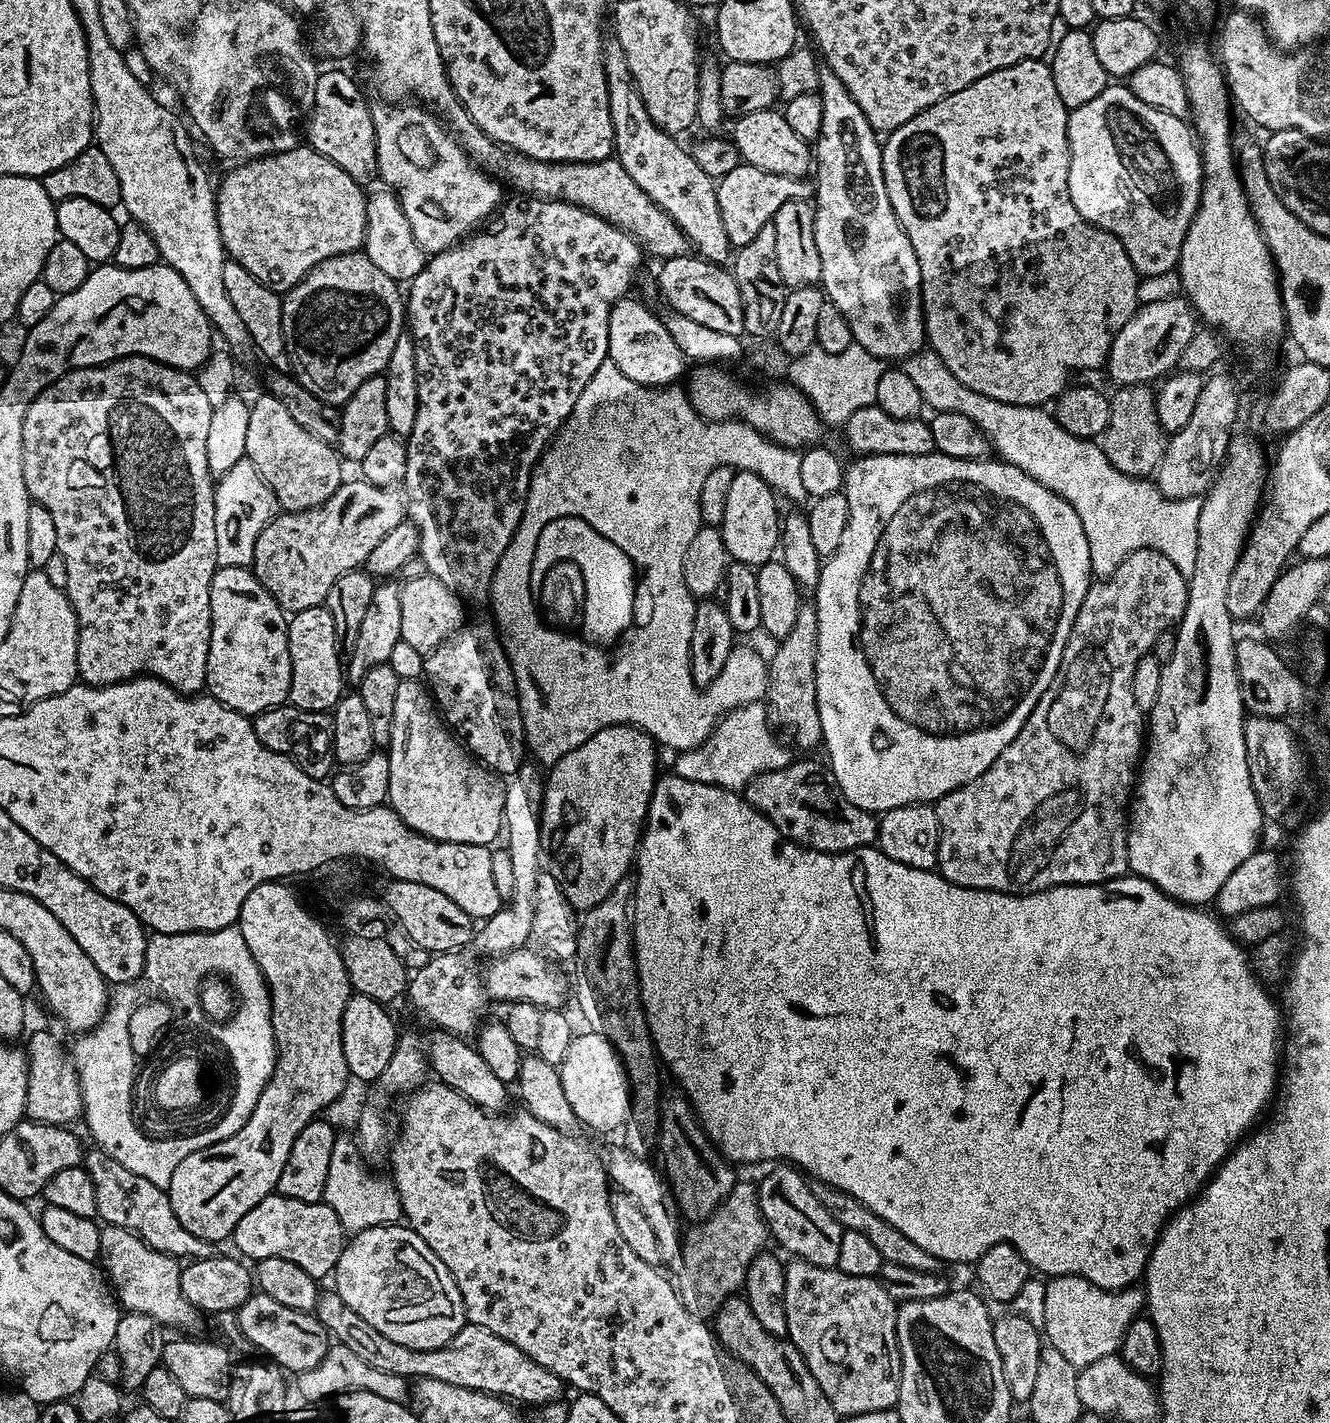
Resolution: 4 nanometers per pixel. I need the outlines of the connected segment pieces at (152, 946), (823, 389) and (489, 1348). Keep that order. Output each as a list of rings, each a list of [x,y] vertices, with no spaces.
[[[233,926],[214,930],[213,932],[184,932],[182,934],[152,934],[148,937],[146,960],[150,960],[156,952],[154,972],[158,972],[160,986],[168,996],[182,996],[184,1014],[190,1022],[202,1018],[200,1009],[200,986],[205,980],[216,977],[223,978],[232,986],[238,1001],[233,1013],[221,1022],[212,1020],[214,1032],[222,1038],[222,1056],[234,1062],[230,1080],[222,1092],[222,1108],[230,1114],[224,1118],[220,1126],[214,1130],[200,1134],[198,1138],[172,1140],[172,1142],[152,1142],[140,1136],[130,1122],[128,1112],[128,1088],[134,1066],[138,1058],[130,1056],[128,1040],[126,1040],[126,1024],[128,1014],[134,1004],[132,990],[128,984],[118,984],[111,989],[108,997],[108,1009],[104,1017],[91,1032],[83,1033],[71,1049],[70,1055],[76,1062],[76,1073],[80,1079],[80,1100],[84,1103],[83,1123],[88,1123],[88,1132],[96,1139],[95,1147],[105,1152],[114,1162],[122,1162],[126,1170],[146,1178],[146,1182],[154,1182],[154,1186],[167,1189],[170,1186],[170,1174],[194,1150],[202,1150],[214,1142],[222,1142],[222,1138],[230,1138],[250,1118],[266,1082],[274,1074],[276,1065],[276,1043],[272,1029],[272,995],[268,993],[268,983],[260,973],[258,962],[254,962],[254,954],[250,954],[250,946],[246,946],[246,938],[242,938],[239,927]]]
[[[855,342],[842,350],[842,354],[826,354],[826,350],[814,346],[806,350],[806,354],[795,357],[794,364],[800,368],[808,368],[806,395],[820,419],[828,426],[836,423],[839,425],[848,420],[854,410],[862,410],[876,403],[878,378],[882,378],[886,367],[885,361],[879,360]]]
[[[335,1289],[321,1291],[314,1315],[337,1343],[349,1347],[362,1362],[369,1363],[376,1370],[387,1372],[388,1376],[447,1382],[452,1386],[461,1386],[462,1389],[478,1389],[514,1402],[522,1400],[528,1404],[536,1403],[536,1406],[555,1403],[564,1390],[564,1383],[556,1374],[539,1366],[538,1362],[534,1362],[518,1346],[477,1324],[465,1323],[446,1346],[439,1347],[438,1350],[422,1351],[401,1346],[379,1333],[364,1318],[354,1313]]]

